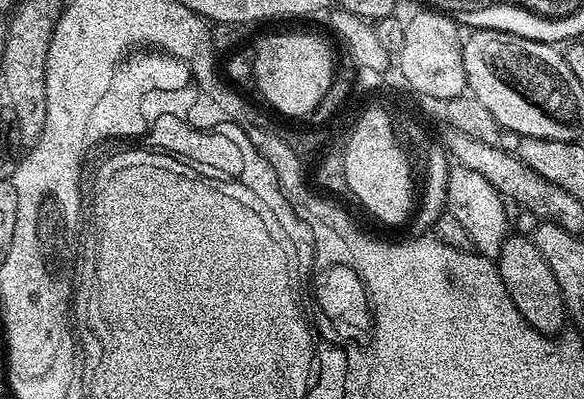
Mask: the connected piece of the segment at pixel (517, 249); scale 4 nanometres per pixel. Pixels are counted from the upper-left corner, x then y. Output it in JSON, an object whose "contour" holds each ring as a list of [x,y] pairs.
{"contour":[[[509,234],[502,242],[495,263],[503,286],[507,286],[507,294],[511,294],[511,302],[515,302],[515,310],[519,310],[525,321],[544,336],[558,335],[567,324],[565,299],[559,290],[559,282],[555,282],[555,274],[551,274],[551,266],[547,266],[532,239]]]}

